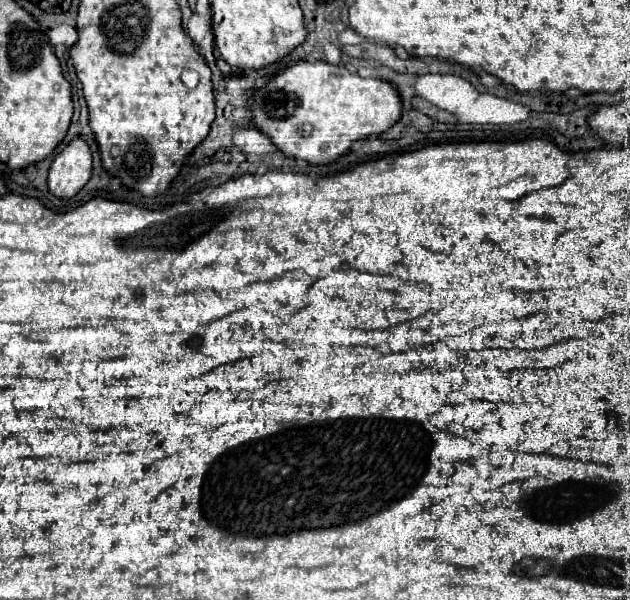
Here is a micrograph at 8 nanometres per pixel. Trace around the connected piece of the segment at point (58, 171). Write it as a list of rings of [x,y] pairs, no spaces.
[[[74,137],[52,161],[48,189],[56,197],[74,197],[92,175],[92,153],[82,137]]]

